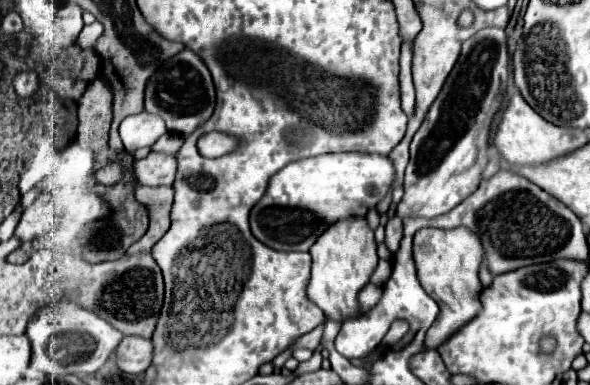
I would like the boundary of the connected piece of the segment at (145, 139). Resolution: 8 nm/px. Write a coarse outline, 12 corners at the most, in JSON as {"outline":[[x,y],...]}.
{"outline":[[150,112],[128,116],[120,138],[128,152],[152,146],[166,132]]}

